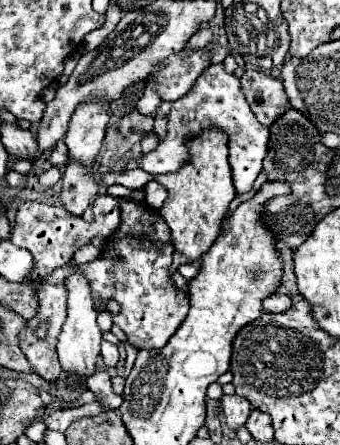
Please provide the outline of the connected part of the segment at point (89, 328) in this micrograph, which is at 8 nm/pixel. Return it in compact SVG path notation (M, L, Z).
M73 271L65 279L65 287L67 287L67 319L59 333L57 353L63 371L85 381L85 377L91 375L91 371L95 371L95 361L101 345L101 329L97 325L97 311L93 309L93 297L91 297L91 287L87 283L87 277L81 271Z

